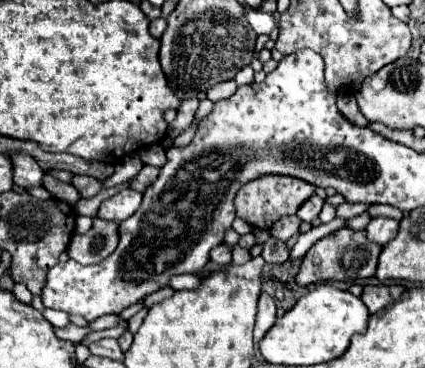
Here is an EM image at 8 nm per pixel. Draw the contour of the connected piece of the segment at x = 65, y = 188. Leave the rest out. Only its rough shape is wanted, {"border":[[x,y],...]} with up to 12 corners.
{"border":[[52,175],[44,177],[44,187],[72,207],[80,201],[72,185]]}

